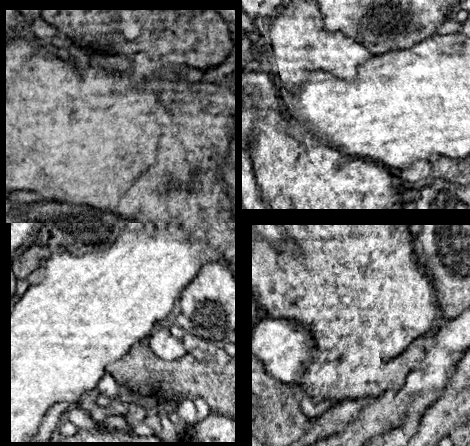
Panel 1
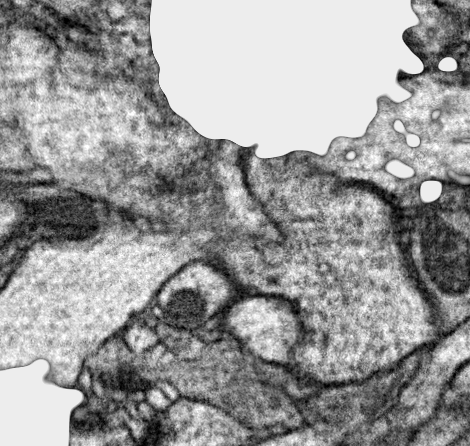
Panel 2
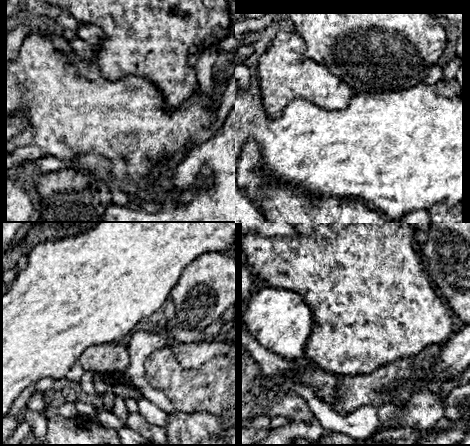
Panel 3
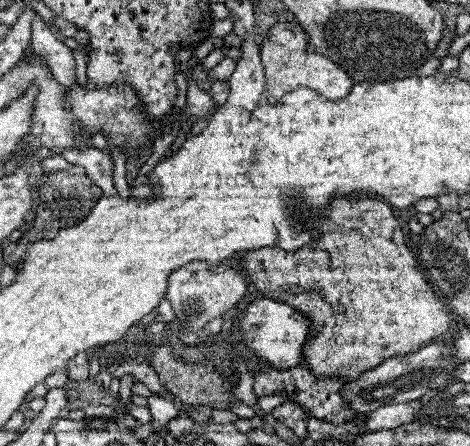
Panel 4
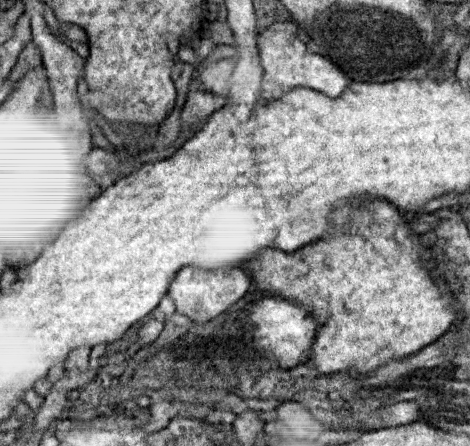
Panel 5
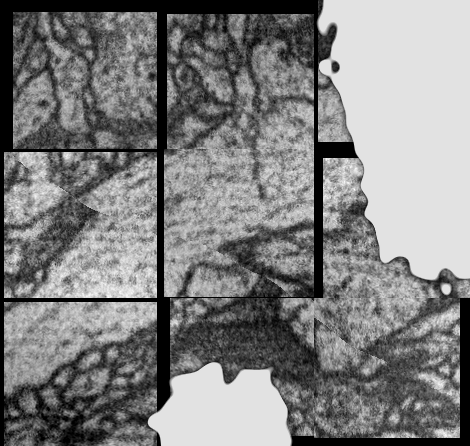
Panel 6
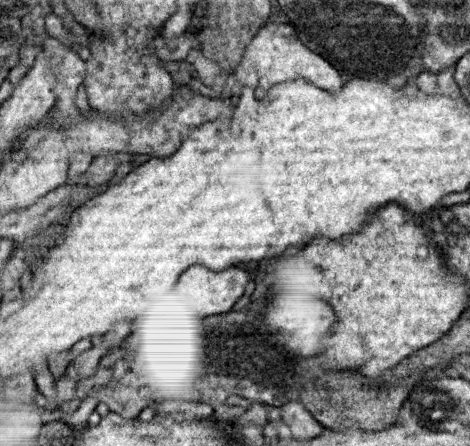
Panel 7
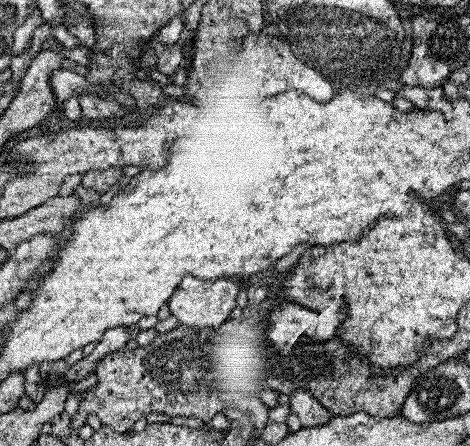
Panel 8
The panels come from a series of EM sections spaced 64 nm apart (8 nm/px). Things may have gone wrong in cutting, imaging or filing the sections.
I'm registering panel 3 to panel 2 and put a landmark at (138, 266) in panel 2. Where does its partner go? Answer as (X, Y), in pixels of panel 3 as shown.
(151, 261)

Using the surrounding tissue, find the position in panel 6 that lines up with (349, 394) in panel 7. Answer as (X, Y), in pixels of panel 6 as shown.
(346, 400)

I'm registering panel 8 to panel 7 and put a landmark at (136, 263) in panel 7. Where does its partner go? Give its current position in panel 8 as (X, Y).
(128, 276)

